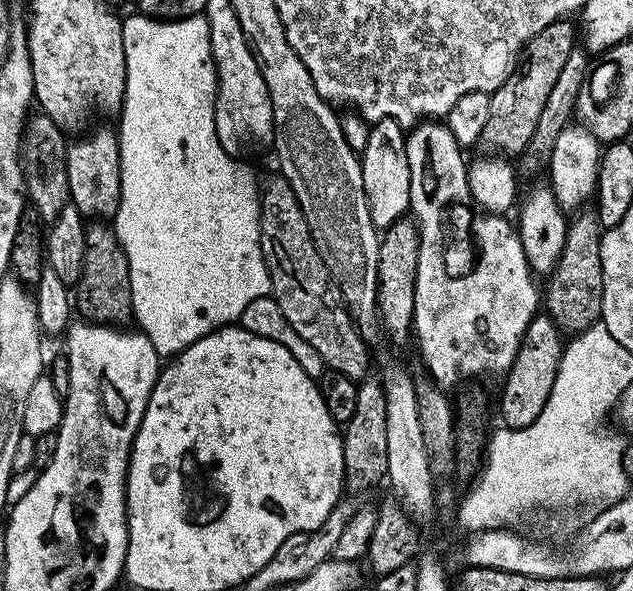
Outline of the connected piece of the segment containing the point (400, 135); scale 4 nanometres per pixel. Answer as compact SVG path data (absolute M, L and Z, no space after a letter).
M392 121L370 126L367 145L359 152L363 189L371 211L371 221L378 229L387 229L409 211L411 169L405 152L406 132Z

